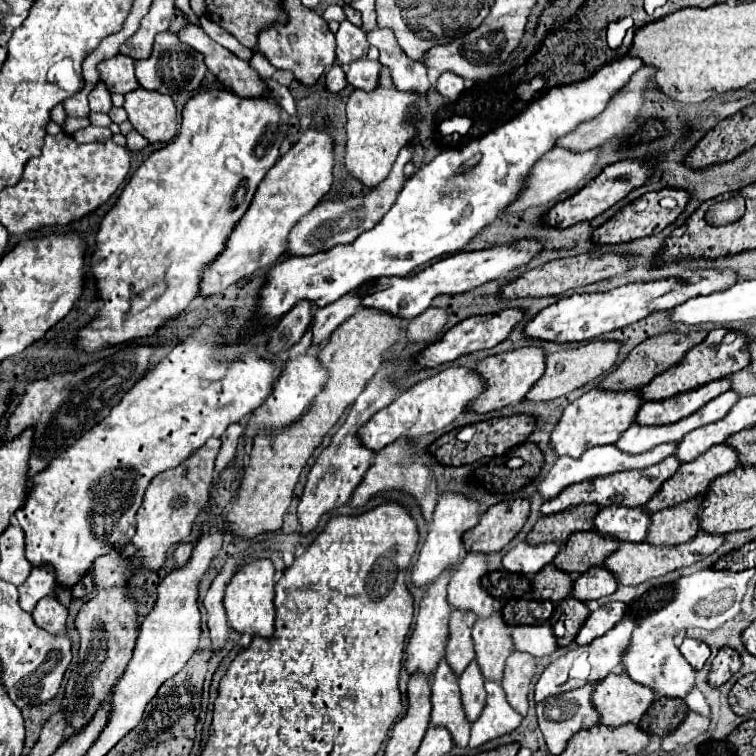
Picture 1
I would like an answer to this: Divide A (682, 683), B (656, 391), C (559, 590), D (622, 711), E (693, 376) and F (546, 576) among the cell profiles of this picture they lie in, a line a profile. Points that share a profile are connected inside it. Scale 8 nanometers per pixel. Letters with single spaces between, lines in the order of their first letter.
A
B E
C F
D

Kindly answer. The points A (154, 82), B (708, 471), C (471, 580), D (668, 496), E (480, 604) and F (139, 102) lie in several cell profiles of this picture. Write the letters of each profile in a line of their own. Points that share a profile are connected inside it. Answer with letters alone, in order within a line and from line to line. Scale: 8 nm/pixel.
A
B D
C E
F

